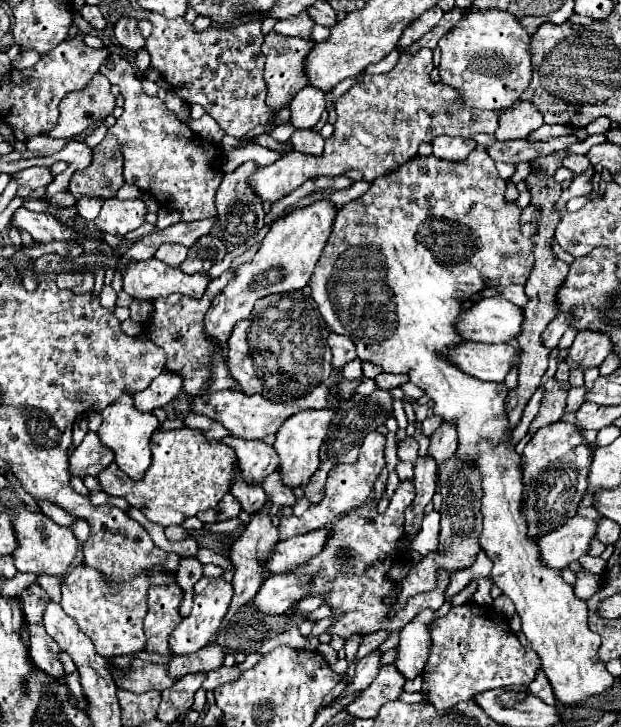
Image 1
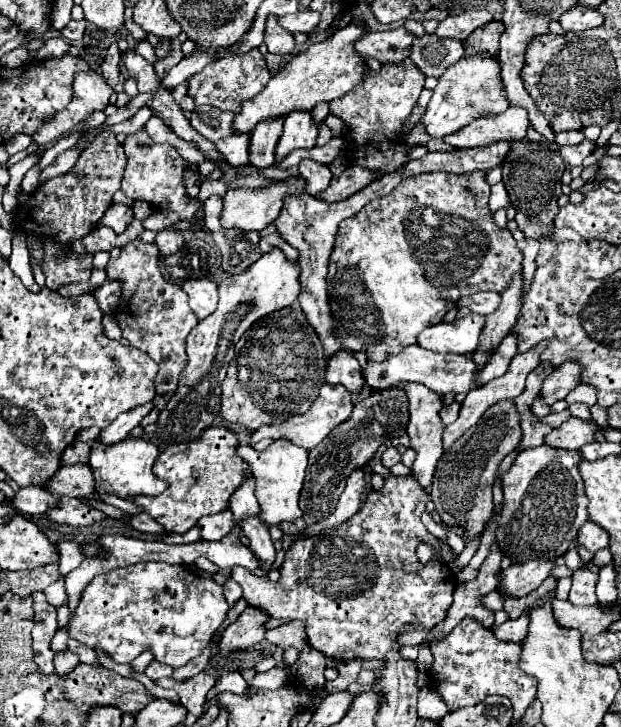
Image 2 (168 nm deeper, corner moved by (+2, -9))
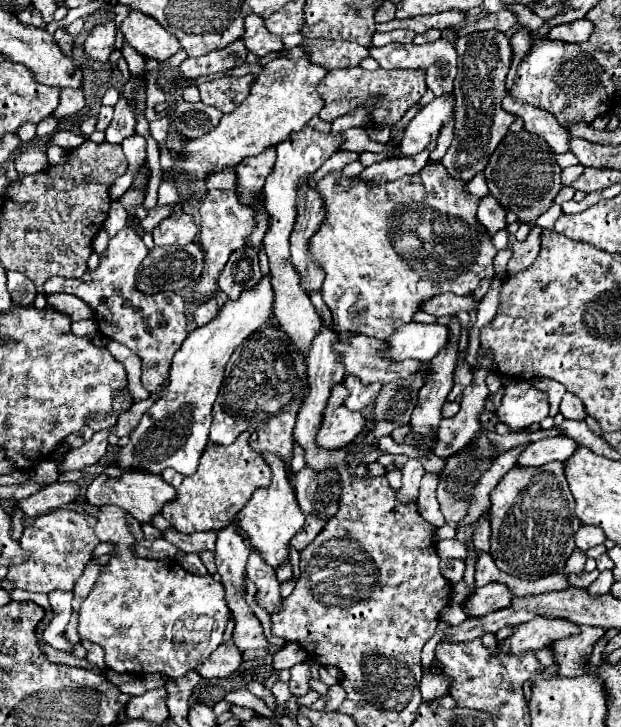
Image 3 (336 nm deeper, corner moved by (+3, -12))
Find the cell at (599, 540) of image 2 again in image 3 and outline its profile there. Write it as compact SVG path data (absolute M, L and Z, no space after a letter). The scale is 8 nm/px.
M582 524L574 538L576 538L576 546L582 552L586 552L586 550L590 550L590 548L594 548L594 546L604 542L604 532L600 528L596 528L596 526L584 526Z

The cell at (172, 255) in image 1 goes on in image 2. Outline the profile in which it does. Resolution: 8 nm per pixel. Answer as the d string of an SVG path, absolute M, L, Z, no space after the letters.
M163 229L157 233L155 245L159 247L161 257L169 257L169 253L177 253L177 249L181 249L183 233L175 231L175 229Z

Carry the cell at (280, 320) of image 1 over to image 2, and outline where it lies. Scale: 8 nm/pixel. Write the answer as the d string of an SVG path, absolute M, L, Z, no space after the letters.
M297 303L265 315L257 319L235 345L235 357L221 385L221 415L245 429L257 429L305 413L325 383L325 367L327 361L321 339L313 333L313 327L305 321L305 313Z

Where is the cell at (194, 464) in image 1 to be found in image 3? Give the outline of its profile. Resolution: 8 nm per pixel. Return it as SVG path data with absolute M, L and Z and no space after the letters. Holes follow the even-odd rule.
M242 432L234 444L230 446L214 446L208 444L204 448L204 456L198 464L196 474L184 476L172 472L172 468L162 472L162 480L176 488L176 500L168 502L162 508L162 516L184 534L192 532L208 532L208 530L222 530L236 518L240 508L250 500L256 488L266 488L272 478L272 470L264 462L264 458L250 448L254 432ZM226 516L226 520L220 520Z

